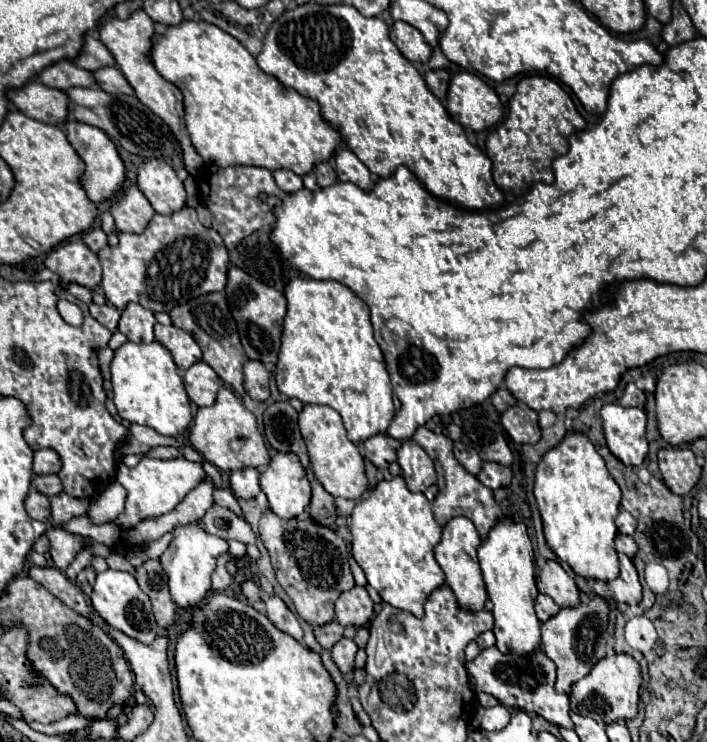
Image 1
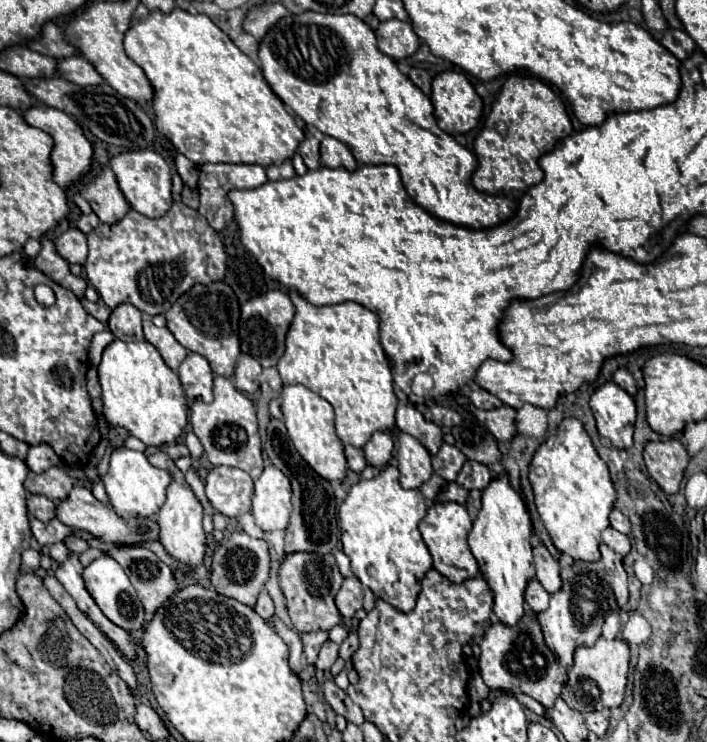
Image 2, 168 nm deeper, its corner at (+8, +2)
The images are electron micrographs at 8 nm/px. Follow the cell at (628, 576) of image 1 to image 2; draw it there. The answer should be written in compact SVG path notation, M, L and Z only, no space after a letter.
M602 544L602 558L598 562L574 562L572 568L562 570L562 588L550 596L548 610L538 614L544 642L556 654L556 662L572 666L576 646L594 646L600 638L600 628L606 614L622 608L628 602L628 576L622 558Z

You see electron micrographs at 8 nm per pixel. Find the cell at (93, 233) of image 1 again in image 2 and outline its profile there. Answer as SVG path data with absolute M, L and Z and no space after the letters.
M96 214L80 216L80 220L78 220L78 228L80 228L84 234L90 234L98 224L100 224L100 220L98 220L98 216L96 216Z

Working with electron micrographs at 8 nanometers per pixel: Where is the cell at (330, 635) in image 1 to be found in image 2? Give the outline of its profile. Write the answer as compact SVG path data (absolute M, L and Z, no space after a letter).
M318 630L318 632L306 632L302 634L302 644L304 644L304 654L308 658L308 664L314 664L320 652L320 646L328 640L328 632L326 630Z

